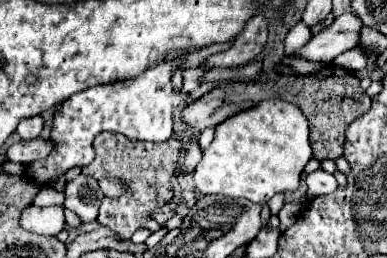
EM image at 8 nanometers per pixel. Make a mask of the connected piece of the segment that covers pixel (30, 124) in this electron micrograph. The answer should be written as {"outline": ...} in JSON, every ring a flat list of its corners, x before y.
{"outline":[[29,117,29,119,23,119,19,125,17,125,17,133,21,135,21,139,35,139,43,129,43,117]]}

